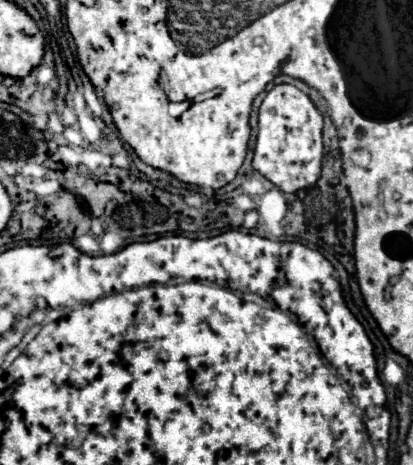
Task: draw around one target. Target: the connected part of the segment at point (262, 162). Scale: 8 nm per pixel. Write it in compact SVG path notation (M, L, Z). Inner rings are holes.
M276 84L260 106L260 126L252 166L282 192L296 192L312 186L320 178L324 158L322 112L294 84Z

